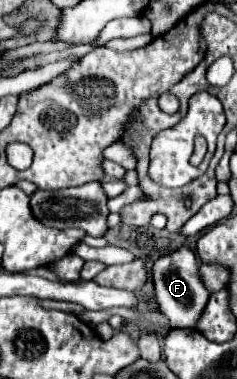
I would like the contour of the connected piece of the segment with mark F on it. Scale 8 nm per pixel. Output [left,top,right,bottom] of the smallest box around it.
[152,246,210,328]

